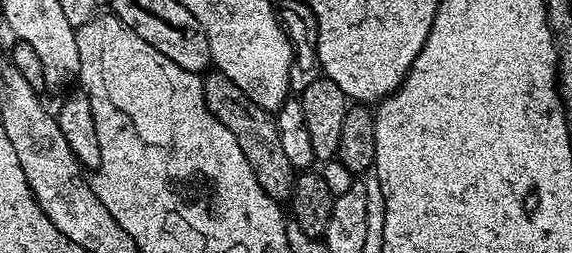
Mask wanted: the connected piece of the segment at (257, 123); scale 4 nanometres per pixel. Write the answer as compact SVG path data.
M208 72L202 78L202 83L203 101L206 102L207 109L222 125L229 127L241 151L245 151L245 159L249 159L249 167L253 167L257 183L261 183L263 190L275 201L286 202L291 196L291 189L295 186L297 173L292 169L289 159L285 159L285 151L281 149L278 120L268 110L257 107L257 103L246 97L241 87L234 85L223 73Z

